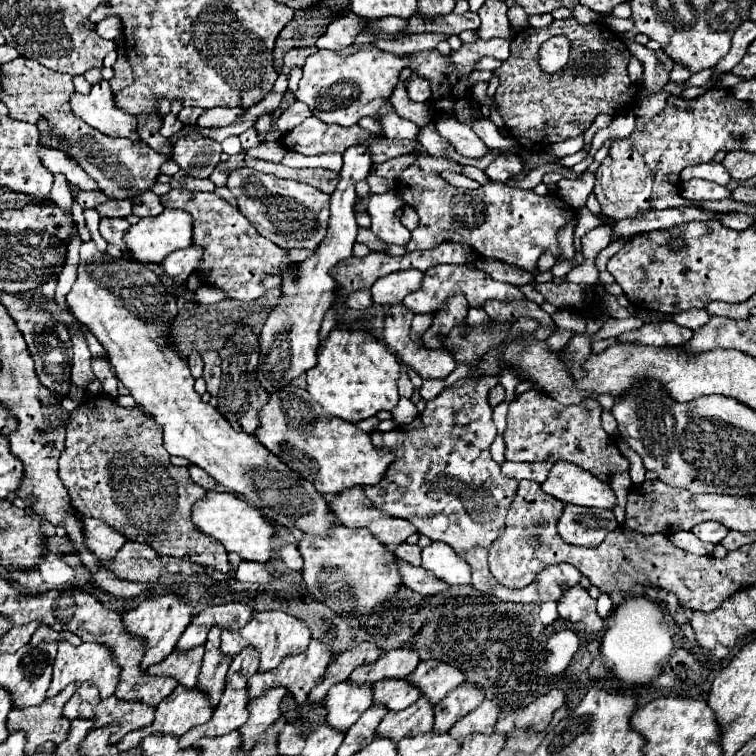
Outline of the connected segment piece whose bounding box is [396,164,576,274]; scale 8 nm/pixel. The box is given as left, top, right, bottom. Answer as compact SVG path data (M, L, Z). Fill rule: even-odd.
M416 164L402 172L396 182L396 192L420 216L420 224L412 230L412 238L406 244L408 252L430 250L450 240L474 248L482 258L490 256L530 274L538 272L536 262L544 250L558 256L556 232L564 222L576 218L576 210L558 194L550 192L546 196L538 196L534 190L522 190L494 180L476 190L454 188L438 172L424 172Z

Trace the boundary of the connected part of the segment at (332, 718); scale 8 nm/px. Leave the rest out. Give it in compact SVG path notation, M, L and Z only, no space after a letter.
M348 680L330 688L324 700L328 708L326 722L336 730L346 732L360 718L360 714L372 706L370 690L374 690L374 686L354 686L354 682Z

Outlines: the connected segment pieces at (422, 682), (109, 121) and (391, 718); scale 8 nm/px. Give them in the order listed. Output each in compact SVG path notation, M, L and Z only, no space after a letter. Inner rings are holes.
M424 660L408 678L422 690L422 696L426 696L432 704L438 704L448 692L464 682L466 674L456 670L456 666L448 666L446 662Z
M100 82L92 86L88 94L74 92L70 96L70 106L78 118L82 118L92 128L98 128L102 134L138 140L136 118L124 110L118 110L112 98L114 96L108 82Z
M420 698L418 702L410 704L406 710L398 710L394 714L386 714L376 728L378 736L386 736L392 740L400 740L410 734L426 734L434 726L434 706Z

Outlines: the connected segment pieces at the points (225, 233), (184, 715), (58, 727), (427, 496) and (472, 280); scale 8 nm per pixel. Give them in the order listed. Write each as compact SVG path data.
M170 190L162 196L162 204L166 208L178 208L192 214L194 220L194 244L202 246L206 252L198 266L202 280L206 284L214 284L228 292L228 298L236 298L242 302L256 300L266 294L262 288L262 278L266 274L280 274L284 270L292 270L292 264L286 258L286 250L278 248L270 240L262 238L254 226L238 212L238 208L230 206L214 192L192 192L192 190Z
M176 686L170 698L166 702L160 702L156 706L156 718L150 726L144 726L142 730L132 730L126 734L120 742L120 750L130 750L138 746L146 734L152 732L164 732L164 734L176 734L182 736L190 728L200 726L212 718L210 702L206 702L206 694L198 694L198 686L194 690L182 690L182 686Z
M72 682L56 694L54 698L46 698L42 706L28 706L26 710L10 710L8 714L8 730L24 730L28 734L26 738L26 754L36 752L36 748L44 742L60 744L66 740L66 734L70 732L70 720L64 718L62 708L70 700L70 696L76 692L78 684Z
M482 376L482 378L464 378L458 380L452 388L444 390L440 396L426 402L424 412L418 414L412 428L400 426L390 432L376 430L376 448L390 448L394 452L394 462L388 466L384 480L376 486L362 488L366 498L372 500L372 504L396 518L404 518L412 522L420 534L426 534L430 540L446 542L454 548L458 556L462 556L470 568L472 568L472 586L478 588L484 594L492 594L498 600L504 602L546 602L546 600L558 600L562 590L574 586L580 582L580 570L570 564L554 564L542 570L538 574L536 582L532 586L524 586L522 590L506 588L502 586L488 570L488 546L494 538L502 534L504 528L504 516L510 508L510 502L514 500L514 492L518 482L512 478L502 476L500 464L492 460L490 456L490 444L496 438L496 426L490 418L490 404L488 404L488 392L498 384L496 376Z
M442 264L442 266L434 266L430 270L424 272L424 280L422 280L422 286L420 290L416 292L410 292L406 298L404 298L404 306L408 310L412 310L414 314L436 314L448 298L456 296L456 294L464 294L466 300L468 300L468 306L470 308L482 308L484 302L488 300L502 300L502 302L512 302L516 298L526 298L520 288L512 286L512 284L504 284L504 282L496 282L492 278L488 278L486 274L482 274L482 270L476 270L474 266L470 264L460 264L460 266L450 266L450 264Z

